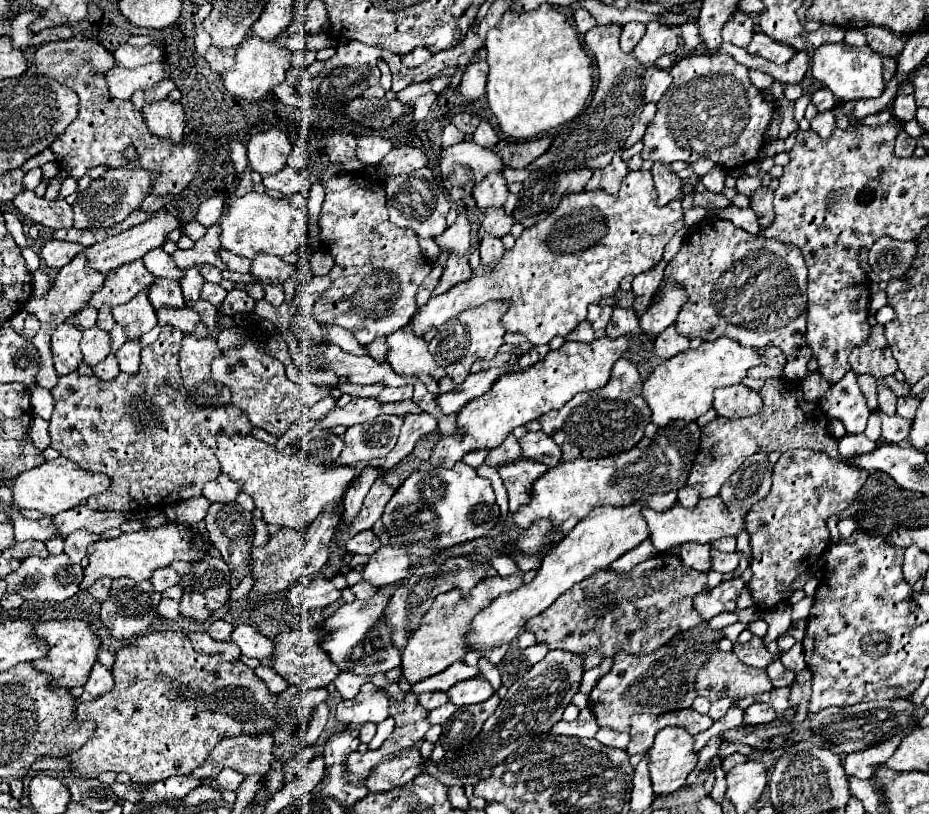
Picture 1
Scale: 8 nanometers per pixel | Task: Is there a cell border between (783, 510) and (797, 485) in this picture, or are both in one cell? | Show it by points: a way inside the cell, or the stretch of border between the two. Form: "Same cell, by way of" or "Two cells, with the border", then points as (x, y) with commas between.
Same cell, by way of (792, 496)

